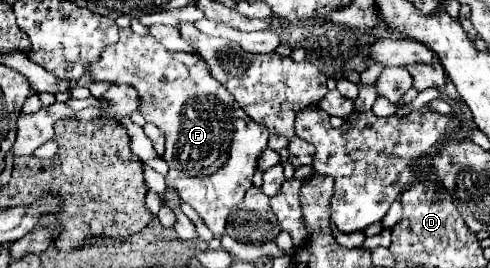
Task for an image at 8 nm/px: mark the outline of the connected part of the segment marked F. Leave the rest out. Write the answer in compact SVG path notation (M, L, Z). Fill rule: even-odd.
M122 28L120 40L104 48L100 62L90 68L90 76L92 80L128 84L138 90L142 116L166 134L166 152L162 156L170 166L166 186L172 188L182 202L190 204L214 236L220 238L224 234L228 214L242 202L246 190L252 186L252 174L258 166L258 158L268 146L268 130L262 124L256 124L236 104L232 94L212 78L208 62L204 64L198 54L170 52L152 36L138 36L130 28Z

